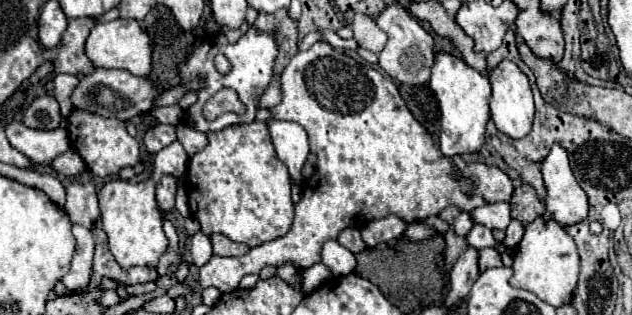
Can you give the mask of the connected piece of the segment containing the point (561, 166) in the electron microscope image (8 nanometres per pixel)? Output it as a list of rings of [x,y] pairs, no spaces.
[[[555,144],[545,162],[541,162],[541,174],[547,188],[543,218],[551,218],[561,226],[571,226],[585,220],[589,210],[587,194],[583,194],[581,186],[575,182],[567,152],[559,144]]]

